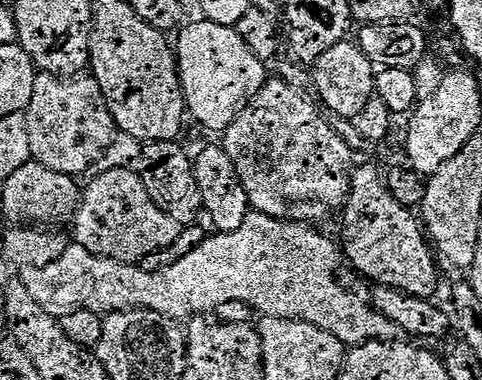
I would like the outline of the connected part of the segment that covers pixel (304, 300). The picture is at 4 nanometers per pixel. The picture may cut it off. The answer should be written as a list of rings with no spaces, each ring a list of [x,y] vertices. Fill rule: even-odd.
[[[248,212],[245,224],[241,224],[237,232],[212,233],[183,259],[159,271],[143,272],[139,264],[102,258],[99,254],[90,254],[84,246],[71,244],[60,258],[53,260],[53,264],[40,270],[27,270],[21,281],[27,287],[29,296],[33,296],[39,307],[56,320],[78,310],[88,310],[100,316],[113,314],[117,310],[155,310],[167,320],[187,320],[192,316],[214,312],[221,304],[229,304],[229,300],[241,300],[252,311],[268,318],[308,322],[325,332],[333,332],[333,336],[337,336],[337,340],[341,340],[347,348],[366,342],[396,341],[401,334],[397,324],[377,312],[366,297],[358,298],[335,279],[339,258],[341,262],[340,247],[336,243],[334,246],[325,235],[318,234],[310,225]]]

